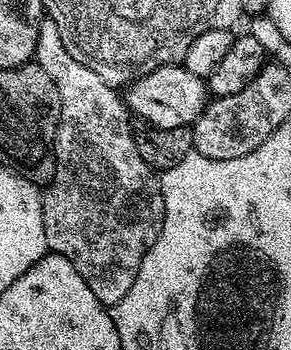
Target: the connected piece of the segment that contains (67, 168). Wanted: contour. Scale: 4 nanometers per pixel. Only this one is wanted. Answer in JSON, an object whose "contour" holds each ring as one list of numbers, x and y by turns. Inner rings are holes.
{"contour":[[51,20,41,22,38,28,34,62,46,72,46,76,50,76,50,80,54,80,61,97,60,119,52,141,56,171,42,194,46,244,51,253,66,256,70,264,78,268,82,280,90,284,90,292,94,292,104,306,111,308,130,292,130,284,134,284,134,276,138,276,146,252,150,252,154,240,158,240,158,232,162,232,164,201,160,179,157,171,148,166,138,152,136,134,128,123,130,111,121,95,119,98,116,95,119,93,109,82,102,80,98,72,90,72,86,64,78,64,78,60,66,52,66,44,62,44,62,36,58,36,58,24]]}

